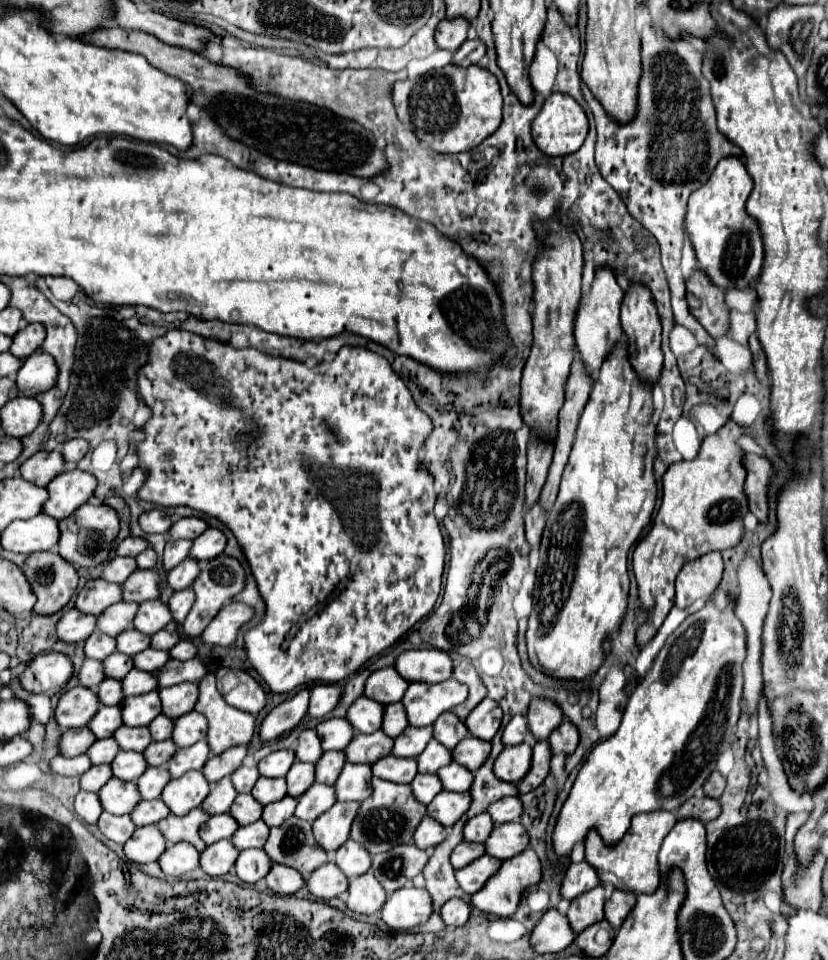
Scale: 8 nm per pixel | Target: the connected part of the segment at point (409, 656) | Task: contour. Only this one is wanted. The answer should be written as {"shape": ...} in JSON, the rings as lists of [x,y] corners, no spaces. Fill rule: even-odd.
{"shape":[[[434,648],[406,650],[396,658],[394,668],[408,682],[438,684],[438,682],[444,682],[450,678],[452,660],[446,652],[434,650]]]}

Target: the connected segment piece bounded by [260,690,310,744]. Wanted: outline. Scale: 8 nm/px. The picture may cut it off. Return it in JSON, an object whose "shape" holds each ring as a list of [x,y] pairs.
{"shape":[[[300,690],[294,698],[282,702],[274,710],[270,710],[270,714],[260,724],[260,740],[262,740],[262,744],[266,744],[270,740],[276,740],[284,732],[290,732],[294,726],[298,726],[298,722],[306,714],[308,698],[310,698],[310,692]]]}

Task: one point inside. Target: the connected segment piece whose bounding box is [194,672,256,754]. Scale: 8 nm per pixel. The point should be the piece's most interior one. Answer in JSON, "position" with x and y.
{"position":[227,727]}

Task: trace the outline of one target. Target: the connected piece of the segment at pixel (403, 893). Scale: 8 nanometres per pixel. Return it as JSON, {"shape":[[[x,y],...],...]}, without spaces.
{"shape":[[[400,888],[388,896],[380,908],[380,920],[392,930],[408,930],[428,920],[432,914],[432,900],[426,890]]]}

